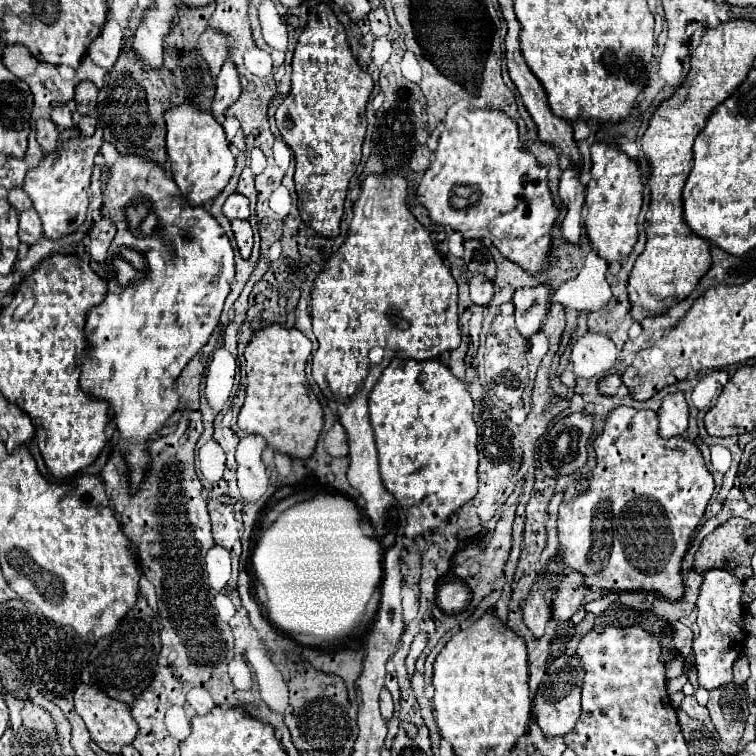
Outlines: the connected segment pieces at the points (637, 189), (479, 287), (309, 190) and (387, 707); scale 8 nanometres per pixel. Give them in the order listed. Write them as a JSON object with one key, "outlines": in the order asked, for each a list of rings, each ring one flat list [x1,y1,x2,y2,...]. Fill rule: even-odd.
{"outlines":[[[607,144,591,146,591,182,585,192,585,232,599,258,607,264,623,262,637,242,637,216,643,204,641,172,633,158]],[[477,274,471,278,469,290,471,290,471,300,479,306,487,306,493,298,493,282,487,280,483,274]],[[323,4,311,10,291,66,291,92,277,108,275,118,283,140,295,154,299,212,303,222,319,236,337,238,347,186,361,160,367,130,365,104,371,96,373,80,353,58,343,26]],[[385,688,385,690,381,692,381,714,383,714,385,720,389,720,389,718,393,716,393,712,395,712,395,706,393,706,391,694,389,694,389,690]]]}

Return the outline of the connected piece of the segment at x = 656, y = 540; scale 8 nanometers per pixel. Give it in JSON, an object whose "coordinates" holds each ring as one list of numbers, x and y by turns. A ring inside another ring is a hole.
{"coordinates":[[619,406,609,412,603,434,595,438,595,456,597,466,591,472,587,492,571,502,561,502,559,506,559,548,563,550,567,568,579,570,589,588,645,590,657,592,669,600,681,598,681,558,715,488,713,476,705,468,701,450,685,438,661,438,657,412]]}

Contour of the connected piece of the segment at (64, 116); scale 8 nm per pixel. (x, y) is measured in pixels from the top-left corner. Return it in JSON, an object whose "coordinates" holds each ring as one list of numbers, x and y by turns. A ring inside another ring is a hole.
{"coordinates":[[57,106,51,114,51,120,61,126,61,128,75,128,75,122,73,122,73,116,71,116,71,110,67,106]]}

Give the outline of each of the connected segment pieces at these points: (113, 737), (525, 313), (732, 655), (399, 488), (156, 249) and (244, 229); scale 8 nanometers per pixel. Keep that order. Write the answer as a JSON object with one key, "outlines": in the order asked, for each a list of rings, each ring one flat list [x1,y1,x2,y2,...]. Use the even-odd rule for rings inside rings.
{"outlines":[[[79,684,79,688,75,690,75,710,87,724,93,742,97,742,109,754,121,754,121,748,131,744,137,736,137,722,131,716,131,708,119,700,113,700,95,686]],[[539,284,535,288,517,288,513,294,515,304,515,324,523,338,531,338,543,328,547,304,551,290,547,284]],[[709,570,703,576,703,584,697,598,697,626,699,636,693,642,695,668,699,672,699,686,711,690,733,680,733,664,743,652,743,644,747,640,747,632,741,628,741,620,747,614,747,606,743,604,745,582,737,580,731,572,725,570]],[[393,358,369,396,369,416,379,452,381,480,401,504,407,516,405,536,415,540,441,526,453,512,477,494,477,426,473,422,473,400,463,382,459,382,439,360,401,360]],[[109,142,101,146,101,154,105,158,105,166,109,166,109,180,105,190,105,212,117,226,117,236,111,244,111,254,117,254,121,246,133,248,143,254,147,262,147,272,143,278,121,286,115,276,107,282,107,298,97,308,91,308,87,314,87,340,91,344,91,352,83,362,81,372,81,388,93,396,101,396,113,406,115,422,121,432,121,444,129,462,129,478,131,488,135,490,143,478,145,466,149,464,147,442,151,436,165,424,165,420,177,410,177,392,175,380,187,362,209,342,213,330,219,324,219,316,223,310,223,302,231,290,231,282,235,278,235,252,231,240,227,238,221,224,213,218,205,206,187,206,175,204,179,198,179,188,173,176,165,170,165,166,137,154,119,154,113,150],[165,196,171,198,169,212,155,212,159,218,159,226,155,238,151,236,135,236,135,232,125,222,125,210,137,198,147,198,153,204,153,210,161,210,165,204]],[[233,220,231,222,231,228,235,232,235,240,237,240,237,246,241,250,241,256,243,258,249,258,251,256,251,250,253,250,251,224,247,220]]]}

